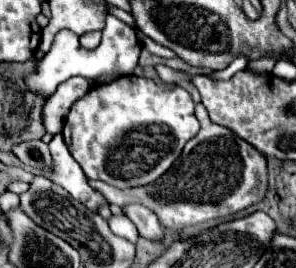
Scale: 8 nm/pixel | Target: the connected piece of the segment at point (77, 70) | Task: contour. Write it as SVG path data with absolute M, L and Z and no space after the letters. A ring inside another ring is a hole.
M108 16L104 32L102 32L102 42L96 50L82 48L78 44L78 36L72 31L64 29L56 34L50 52L42 60L38 60L36 72L26 76L26 84L34 92L42 92L44 96L52 96L54 90L58 88L58 84L62 84L64 80L68 80L72 76L84 76L84 78L96 80L98 76L112 74L112 72L132 74L132 70L138 66L140 50L142 50L142 42L138 40L136 32L128 24L118 20L116 16Z

